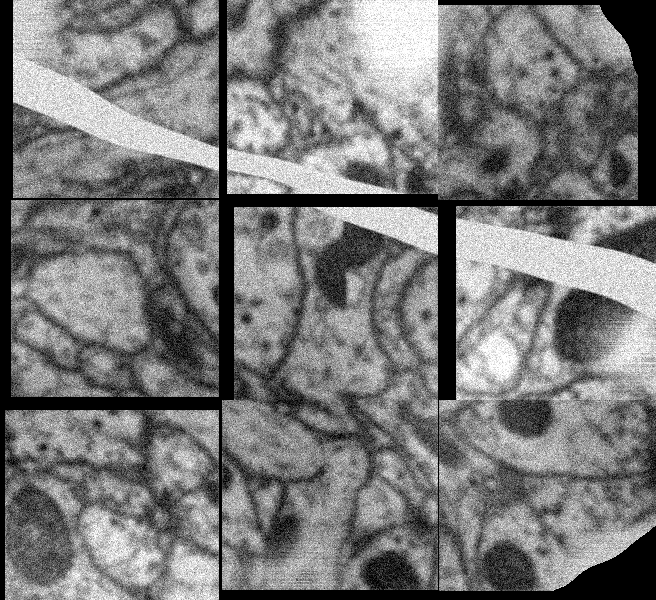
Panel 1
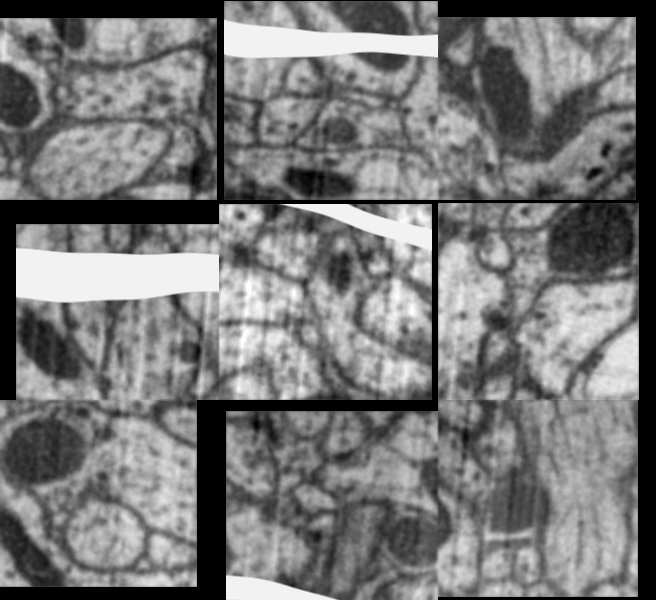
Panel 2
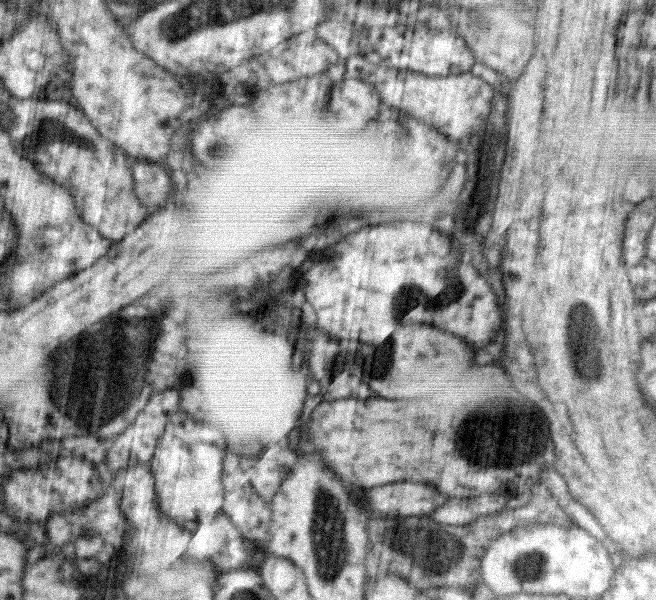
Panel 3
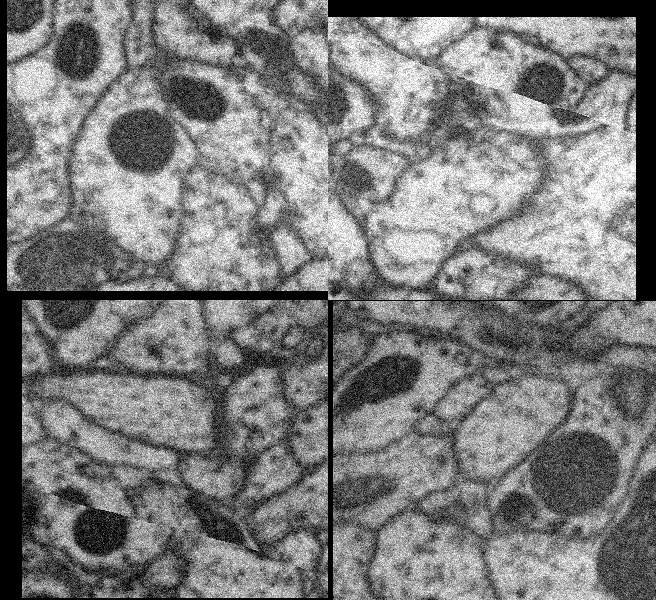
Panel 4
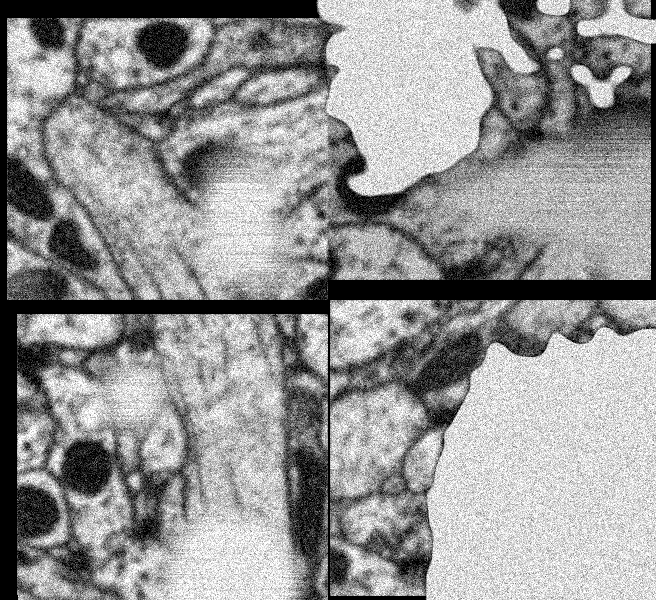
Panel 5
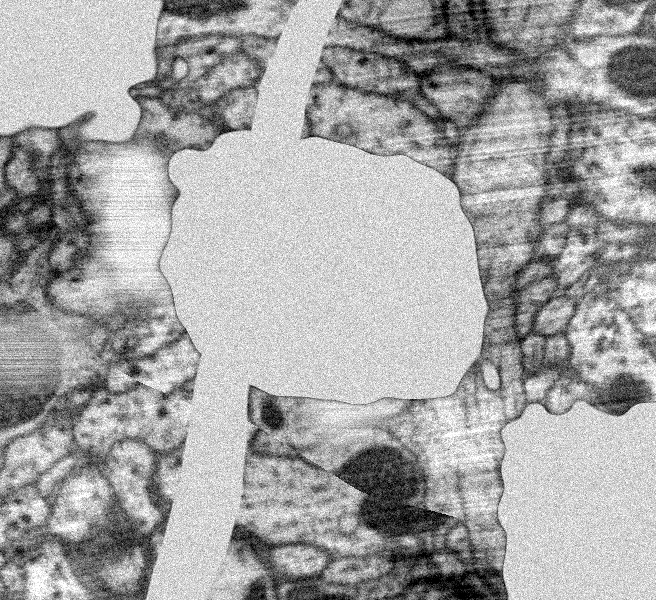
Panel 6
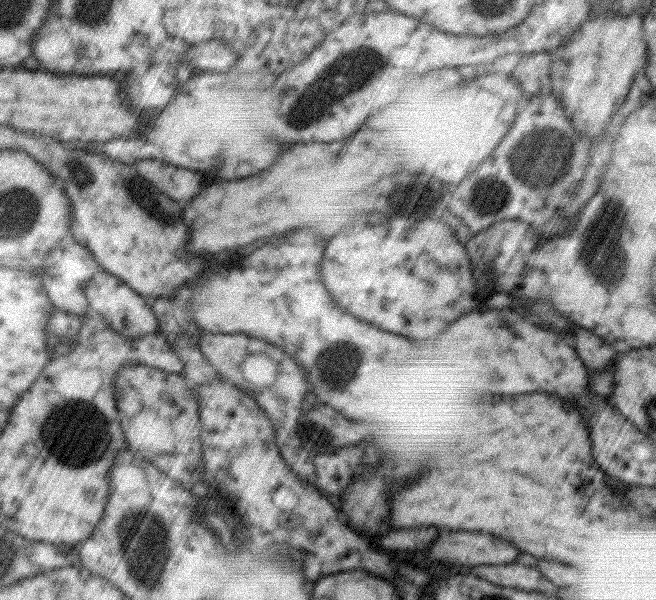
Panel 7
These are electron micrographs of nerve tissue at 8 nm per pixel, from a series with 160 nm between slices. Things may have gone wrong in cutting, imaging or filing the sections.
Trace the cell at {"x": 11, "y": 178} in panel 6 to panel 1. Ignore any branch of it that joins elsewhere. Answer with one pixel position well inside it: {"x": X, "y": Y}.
{"x": 267, "y": 491}

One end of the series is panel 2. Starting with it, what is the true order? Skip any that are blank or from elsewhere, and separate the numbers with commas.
2, 6, 3, 5, 1, 7, 4

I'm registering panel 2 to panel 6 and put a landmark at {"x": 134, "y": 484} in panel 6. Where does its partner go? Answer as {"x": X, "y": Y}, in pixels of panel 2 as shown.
{"x": 482, "y": 140}

